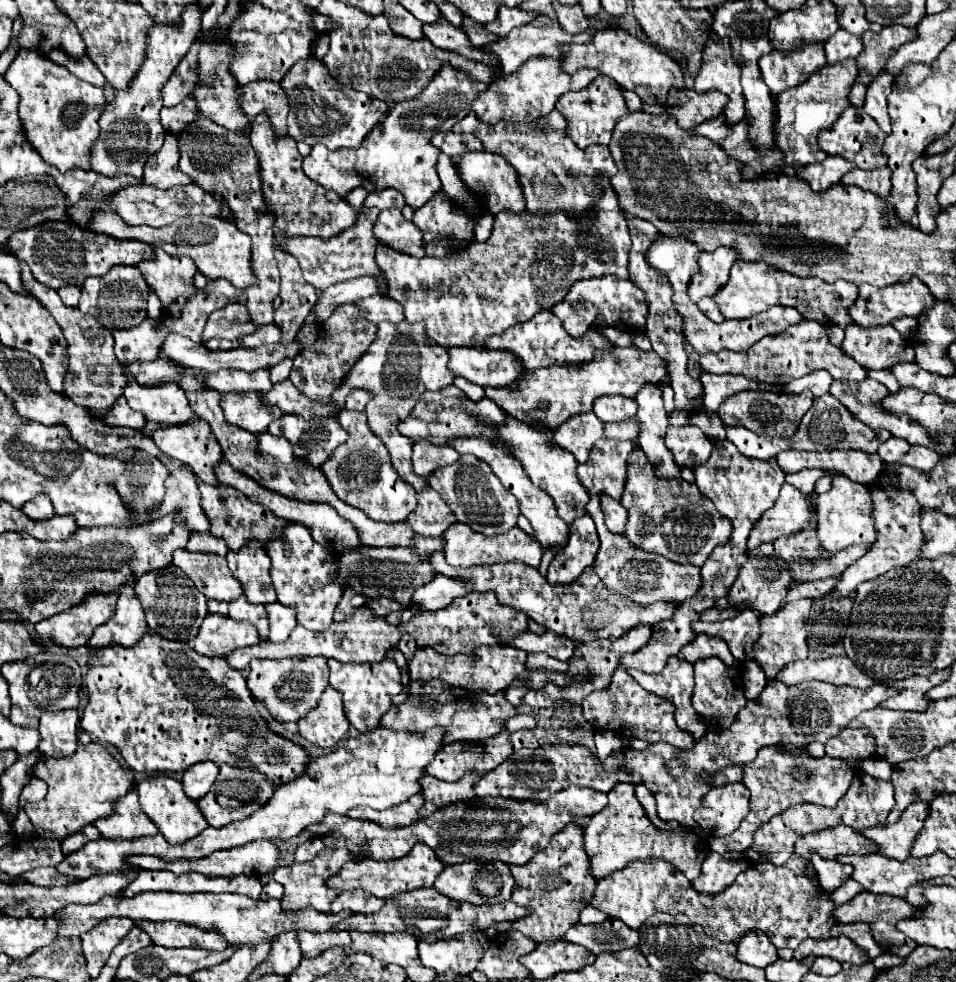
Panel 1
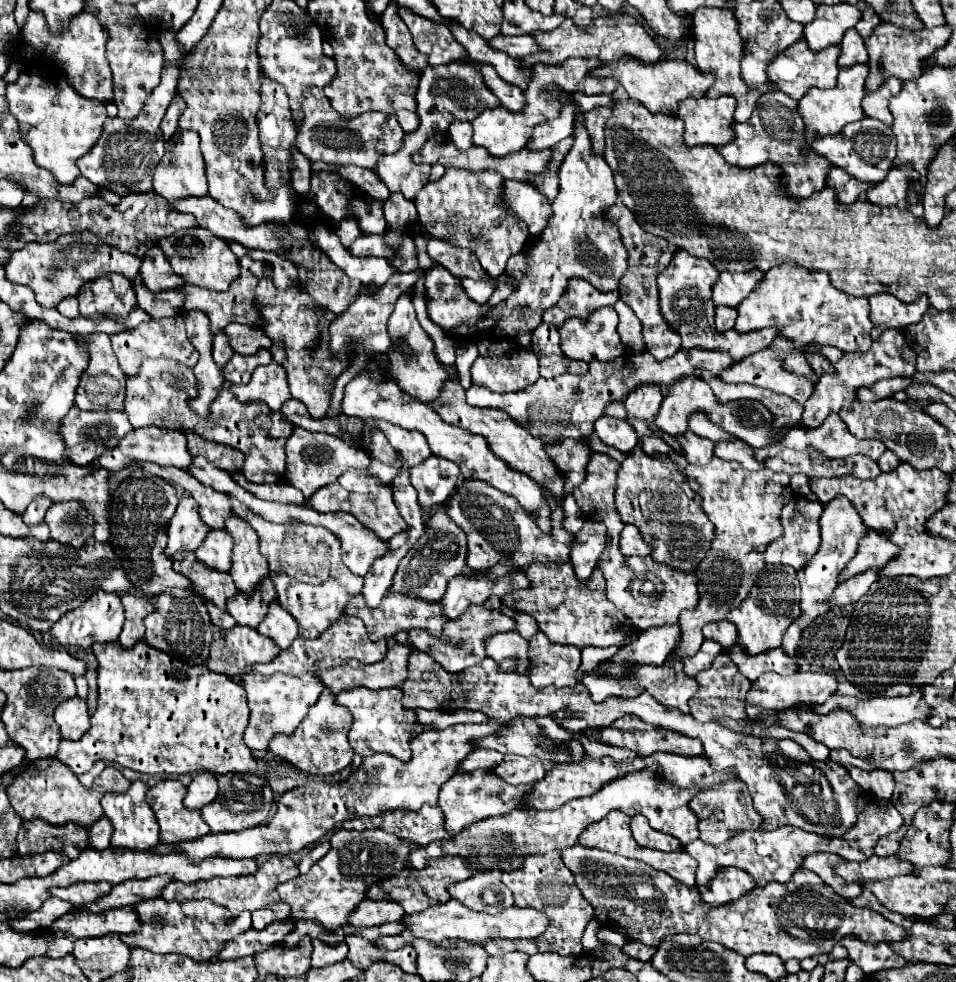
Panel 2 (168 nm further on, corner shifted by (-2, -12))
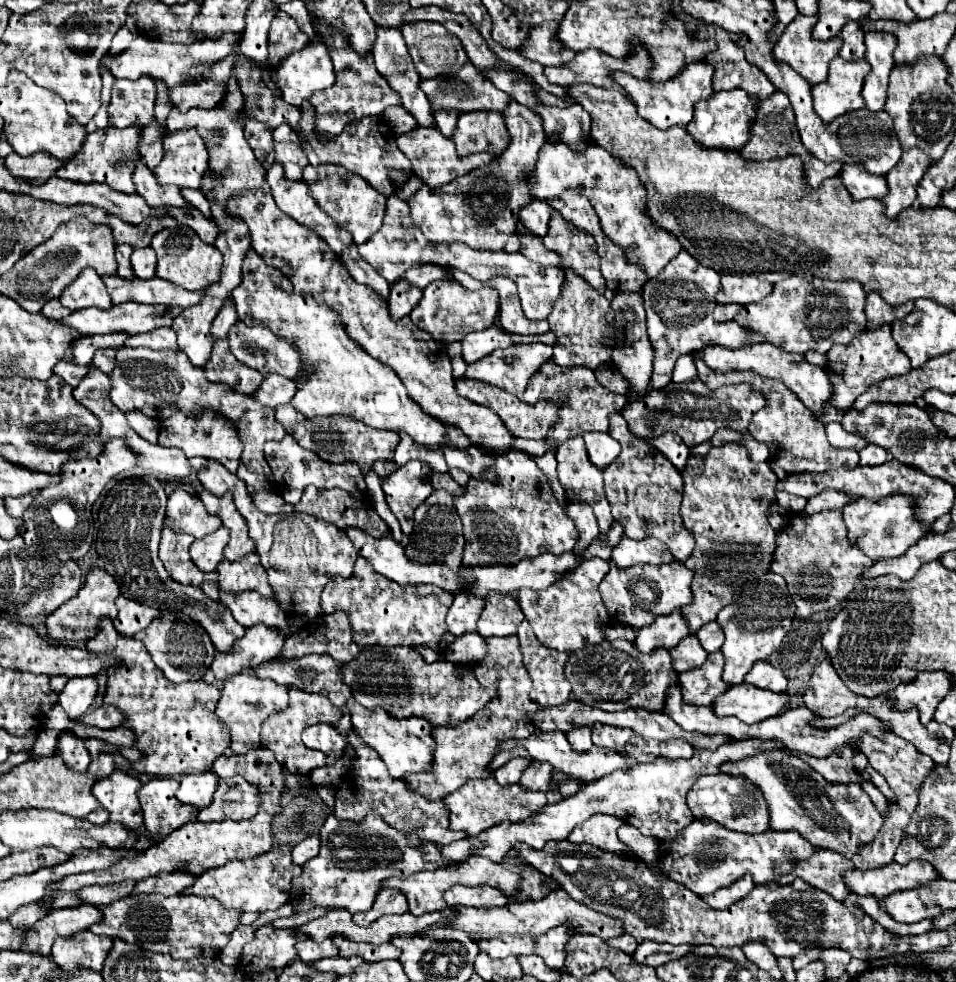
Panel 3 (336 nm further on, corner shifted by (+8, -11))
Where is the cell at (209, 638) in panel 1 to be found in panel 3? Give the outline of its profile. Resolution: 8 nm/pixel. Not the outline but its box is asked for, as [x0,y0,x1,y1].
[212,624,286,680]

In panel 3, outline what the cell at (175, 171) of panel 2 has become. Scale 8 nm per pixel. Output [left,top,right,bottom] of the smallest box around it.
[154,128,208,188]

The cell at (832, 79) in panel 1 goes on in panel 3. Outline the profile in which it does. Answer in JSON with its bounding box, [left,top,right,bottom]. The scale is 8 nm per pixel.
[812,56,870,122]

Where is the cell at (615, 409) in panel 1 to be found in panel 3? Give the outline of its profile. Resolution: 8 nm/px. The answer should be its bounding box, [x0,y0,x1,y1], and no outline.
[584,432,620,470]

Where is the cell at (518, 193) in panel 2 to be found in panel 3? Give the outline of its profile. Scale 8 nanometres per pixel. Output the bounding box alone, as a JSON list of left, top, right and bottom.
[520,200,552,236]

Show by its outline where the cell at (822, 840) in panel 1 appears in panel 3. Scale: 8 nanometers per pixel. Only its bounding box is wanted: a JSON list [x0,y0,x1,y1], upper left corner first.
[846,860,938,902]

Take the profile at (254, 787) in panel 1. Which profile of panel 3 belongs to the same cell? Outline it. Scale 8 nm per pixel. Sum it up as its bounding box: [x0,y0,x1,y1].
[198,776,260,822]

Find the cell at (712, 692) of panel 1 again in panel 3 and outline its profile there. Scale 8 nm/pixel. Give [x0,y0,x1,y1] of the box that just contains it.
[678,652,726,706]

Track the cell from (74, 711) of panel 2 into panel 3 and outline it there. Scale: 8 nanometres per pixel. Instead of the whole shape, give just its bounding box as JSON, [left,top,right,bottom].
[60,678,98,720]

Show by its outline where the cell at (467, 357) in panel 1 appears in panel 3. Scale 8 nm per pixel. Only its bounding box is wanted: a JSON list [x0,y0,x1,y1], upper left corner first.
[466,342,552,396]

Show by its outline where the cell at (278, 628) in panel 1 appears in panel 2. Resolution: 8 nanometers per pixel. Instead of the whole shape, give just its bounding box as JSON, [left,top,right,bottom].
[258,601,298,651]

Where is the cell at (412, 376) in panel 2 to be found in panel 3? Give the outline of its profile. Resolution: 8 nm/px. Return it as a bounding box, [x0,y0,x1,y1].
[388,280,422,320]

